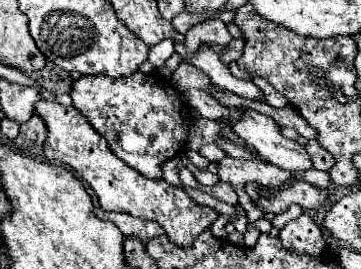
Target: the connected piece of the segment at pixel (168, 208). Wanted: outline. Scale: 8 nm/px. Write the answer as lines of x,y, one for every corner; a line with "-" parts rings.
36,101
34,113
40,115
48,127
44,157
48,161
58,161
74,169
78,177
82,177
92,187
104,211
124,211
142,219
156,221
164,227
166,235
180,247
190,247
192,241
216,221
218,213
214,213
214,209
206,205
198,205
196,201
192,201
184,189
174,187
164,179
148,179
140,175
136,169
128,167
122,159
118,159
110,151
106,139
100,133
96,133
92,125
84,119
84,115
80,115
80,111
76,111
74,107

